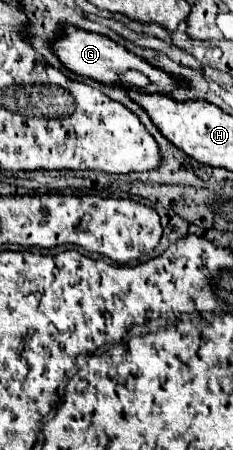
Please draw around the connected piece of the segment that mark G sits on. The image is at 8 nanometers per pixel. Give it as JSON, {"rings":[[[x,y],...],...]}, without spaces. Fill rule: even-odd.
{"rings":[[[64,26],[62,28],[62,38],[58,38],[58,42],[54,42],[54,54],[56,58],[62,62],[62,66],[66,66],[70,72],[74,74],[80,74],[80,76],[88,76],[88,78],[94,78],[102,84],[108,84],[108,86],[120,86],[120,88],[126,88],[122,82],[120,82],[120,74],[126,72],[126,70],[138,70],[142,72],[146,78],[148,78],[148,86],[144,88],[144,92],[148,94],[170,94],[174,88],[178,88],[178,82],[166,74],[164,70],[160,68],[154,68],[150,66],[146,60],[134,56],[132,52],[128,52],[126,48],[118,46],[116,42],[112,42],[108,36],[102,36],[102,34],[94,34],[94,32],[86,32],[86,30],[78,30],[76,26]]]}

